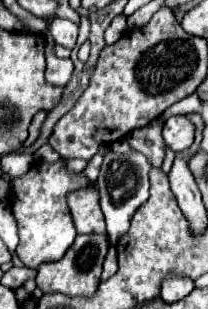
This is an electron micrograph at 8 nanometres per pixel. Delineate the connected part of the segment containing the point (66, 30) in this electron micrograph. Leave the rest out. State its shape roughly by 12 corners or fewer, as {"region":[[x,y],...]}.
{"region":[[54,18],[50,34],[56,44],[74,48],[78,24]]}

